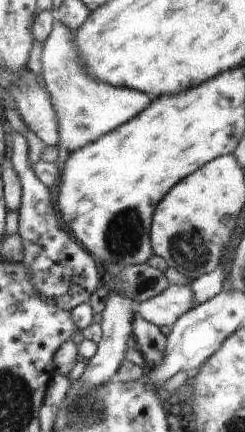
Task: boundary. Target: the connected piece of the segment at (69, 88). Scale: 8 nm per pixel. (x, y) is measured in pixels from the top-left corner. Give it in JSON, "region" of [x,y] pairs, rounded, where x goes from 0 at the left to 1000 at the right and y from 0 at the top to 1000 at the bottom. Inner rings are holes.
{"region":[[[233,46],[216,49],[212,72],[176,100],[163,137],[176,164],[167,176],[171,190],[196,208],[233,278],[241,280],[237,308],[245,326],[233,338],[241,380],[273,373],[314,345],[339,345],[343,338],[404,326],[424,310],[453,308],[457,301],[486,299],[494,289],[535,280],[543,271],[584,259],[624,229],[584,211],[514,199],[478,199],[384,178],[351,160],[351,139],[327,127],[327,116],[302,95],[298,69]]]}

